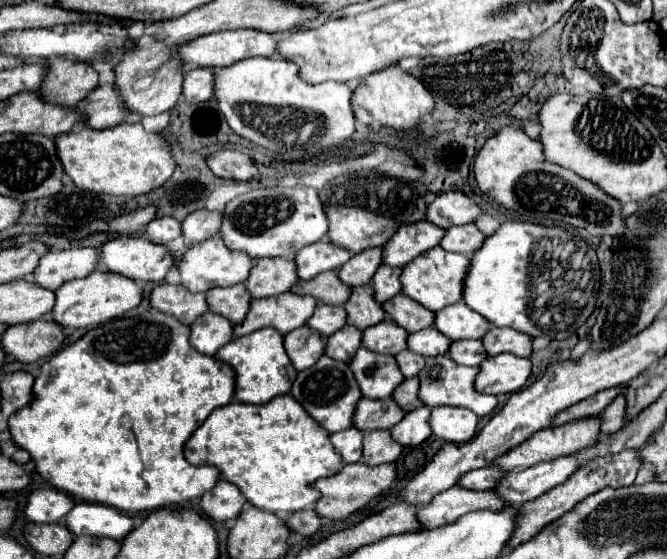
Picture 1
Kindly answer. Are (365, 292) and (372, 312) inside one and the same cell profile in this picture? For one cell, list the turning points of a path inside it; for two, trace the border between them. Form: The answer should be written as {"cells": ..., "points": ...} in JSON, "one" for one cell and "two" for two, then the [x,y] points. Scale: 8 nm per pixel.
{"cells":"one","points":[[373,312]]}

